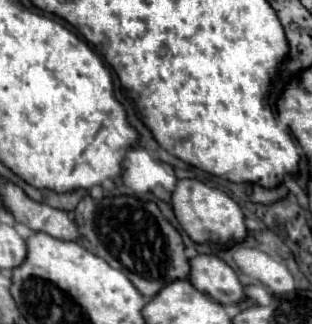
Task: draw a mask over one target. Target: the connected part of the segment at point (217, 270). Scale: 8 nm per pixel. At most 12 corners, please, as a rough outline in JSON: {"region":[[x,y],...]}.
{"region":[[216,255],[190,259],[188,281],[222,305],[244,297],[236,273]]}

